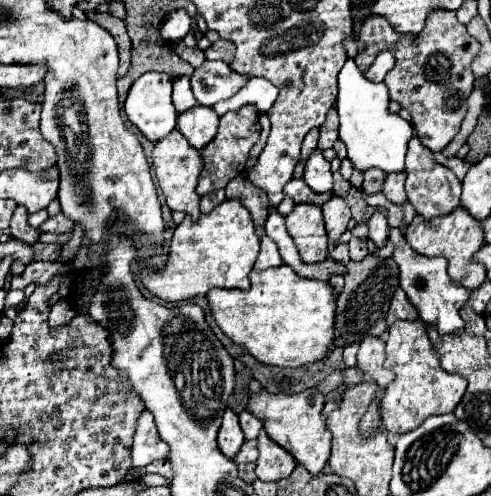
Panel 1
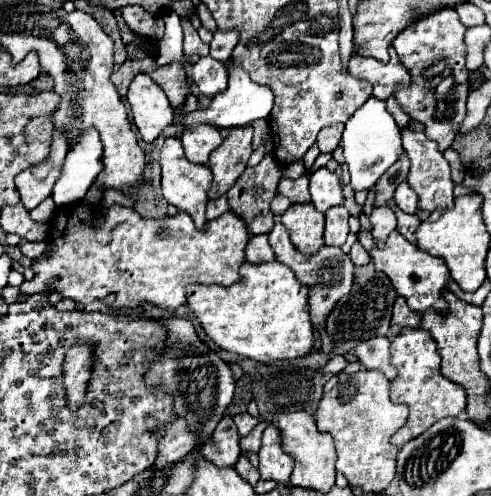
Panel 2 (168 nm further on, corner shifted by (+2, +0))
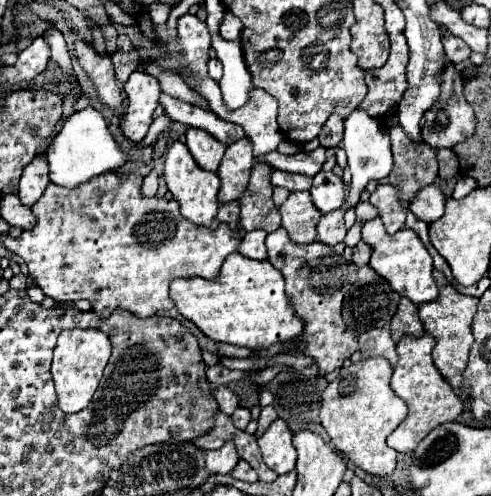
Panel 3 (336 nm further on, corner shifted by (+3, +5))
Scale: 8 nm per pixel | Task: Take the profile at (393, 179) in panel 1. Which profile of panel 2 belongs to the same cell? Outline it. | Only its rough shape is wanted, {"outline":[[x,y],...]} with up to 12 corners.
{"outline":[[407,183],[397,187],[393,199],[405,213],[419,213],[419,199]]}

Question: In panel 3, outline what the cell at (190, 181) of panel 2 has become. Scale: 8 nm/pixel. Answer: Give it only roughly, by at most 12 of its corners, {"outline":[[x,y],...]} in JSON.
{"outline":[[178,140],[164,180],[180,212],[216,228],[218,174],[200,170]]}

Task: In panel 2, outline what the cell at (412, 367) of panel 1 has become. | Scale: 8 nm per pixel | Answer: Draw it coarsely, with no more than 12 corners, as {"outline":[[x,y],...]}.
{"outline":[[425,329],[391,343],[391,401],[409,405],[391,443],[403,447],[465,409],[465,391],[439,371]]}

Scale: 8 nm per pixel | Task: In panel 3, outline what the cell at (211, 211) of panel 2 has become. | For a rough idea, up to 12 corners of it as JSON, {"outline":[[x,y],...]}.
{"outline":[[238,202],[218,206],[218,220],[238,226]]}

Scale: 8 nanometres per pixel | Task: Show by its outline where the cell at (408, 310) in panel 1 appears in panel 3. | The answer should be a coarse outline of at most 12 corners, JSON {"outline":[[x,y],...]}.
{"outline":[[402,298],[390,322],[394,342],[422,336],[418,306]]}

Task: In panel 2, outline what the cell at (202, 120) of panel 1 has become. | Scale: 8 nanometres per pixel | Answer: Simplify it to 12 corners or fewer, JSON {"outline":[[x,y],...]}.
{"outline":[[213,125],[185,129],[185,157],[207,165],[223,137]]}

